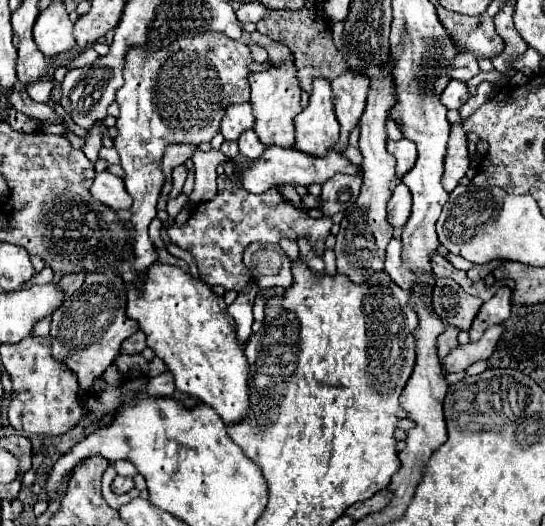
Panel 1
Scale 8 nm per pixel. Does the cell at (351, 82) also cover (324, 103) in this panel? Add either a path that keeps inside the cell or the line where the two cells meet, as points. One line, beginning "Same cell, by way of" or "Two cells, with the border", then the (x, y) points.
Two cells, with the border (331, 82), (332, 91), (335, 93), (334, 111), (341, 127), (340, 138), (333, 148)

